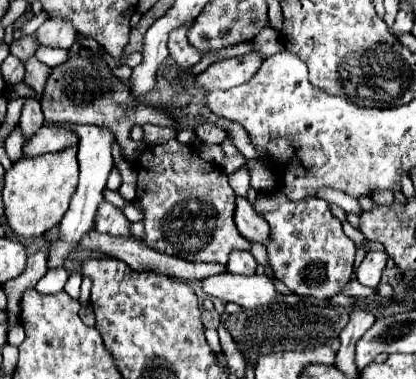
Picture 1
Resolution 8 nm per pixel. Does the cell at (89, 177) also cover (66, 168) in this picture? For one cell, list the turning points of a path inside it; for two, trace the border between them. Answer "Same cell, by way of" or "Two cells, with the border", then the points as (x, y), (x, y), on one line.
Two cells, with the border (60, 225), (65, 213), (69, 210), (72, 196), (78, 187), (78, 176), (80, 173), (77, 159), (78, 146)

